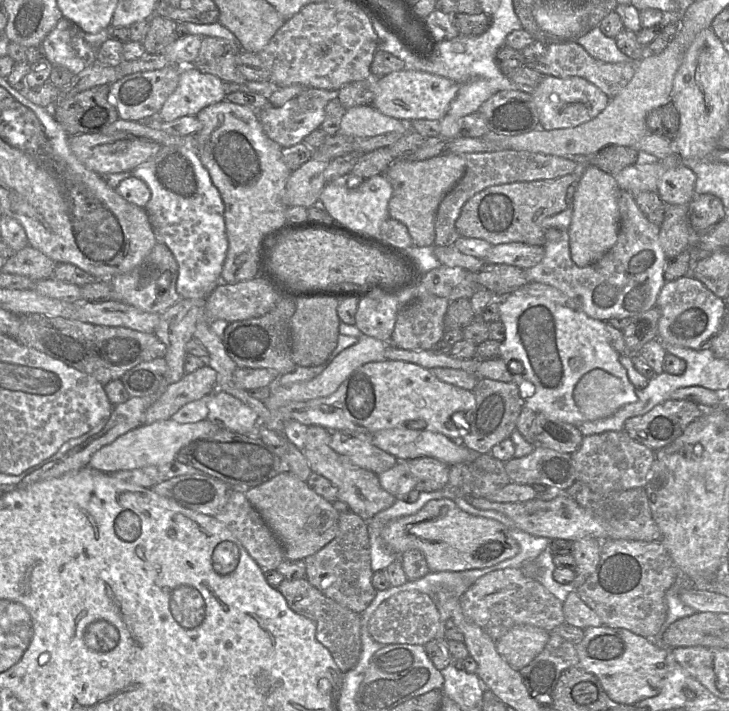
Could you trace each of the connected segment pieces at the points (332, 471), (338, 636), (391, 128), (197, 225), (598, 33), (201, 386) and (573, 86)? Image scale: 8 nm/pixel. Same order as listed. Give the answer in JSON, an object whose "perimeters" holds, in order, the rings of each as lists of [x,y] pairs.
{"perimeters":[[[[308,426],[302,454],[307,459],[312,472],[324,476],[337,488],[337,500],[347,504],[350,511],[358,514],[365,521],[392,506],[396,498],[382,488],[378,475],[352,465],[330,447],[330,441],[331,431],[320,426]]],[[[284,579],[277,587],[288,606],[297,614],[311,619],[316,624],[316,639],[331,653],[341,672],[353,669],[361,655],[361,615],[326,597],[309,583],[301,579]]],[[[363,105],[346,110],[338,133],[354,138],[369,138],[389,132],[408,131],[407,122],[386,116],[373,105]]],[[[163,145],[156,156],[134,169],[131,176],[145,182],[150,189],[151,197],[144,209],[157,243],[165,244],[178,264],[176,291],[180,298],[207,298],[221,281],[228,241],[225,232],[224,203],[199,155],[192,146]]],[[[595,27],[574,40],[581,45],[589,55],[607,63],[632,62],[617,47],[614,38],[605,36],[599,27]]],[[[205,365],[170,384],[146,411],[143,424],[171,419],[181,407],[217,390],[217,373]]],[[[543,76],[531,97],[537,109],[539,128],[544,130],[573,128],[586,123],[602,112],[611,99],[595,85],[577,76]]]]}

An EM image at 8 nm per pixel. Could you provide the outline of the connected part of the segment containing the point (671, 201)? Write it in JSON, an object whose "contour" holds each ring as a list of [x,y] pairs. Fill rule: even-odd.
{"contour":[[[686,165],[665,171],[659,178],[657,193],[666,205],[688,205],[695,197],[696,174]]]}

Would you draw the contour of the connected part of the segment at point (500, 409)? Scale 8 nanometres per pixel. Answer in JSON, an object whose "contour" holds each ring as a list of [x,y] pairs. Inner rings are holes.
{"contour":[[[480,378],[474,390],[475,408],[465,413],[469,423],[468,433],[462,444],[479,454],[490,454],[491,449],[501,441],[510,438],[516,429],[518,417],[525,407],[525,400],[520,395],[519,386],[514,382],[502,382],[489,378]]]}

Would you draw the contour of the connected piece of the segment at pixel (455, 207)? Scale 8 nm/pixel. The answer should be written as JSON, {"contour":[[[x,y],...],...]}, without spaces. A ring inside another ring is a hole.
{"contour":[[[497,150],[491,152],[465,153],[466,171],[462,179],[445,195],[435,217],[434,246],[452,246],[460,237],[456,221],[464,204],[476,193],[487,187],[514,182],[556,179],[579,169],[577,162],[566,157],[533,153],[528,151]]]}

